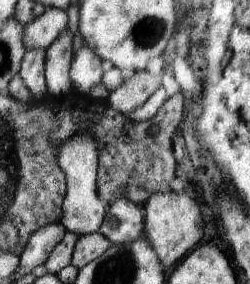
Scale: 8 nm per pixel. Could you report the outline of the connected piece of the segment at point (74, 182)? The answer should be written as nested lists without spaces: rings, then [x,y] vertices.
[[[86,133],[68,139],[64,147],[58,151],[58,165],[64,171],[67,181],[67,194],[63,199],[61,219],[64,229],[77,236],[98,232],[108,205],[97,194],[98,149],[94,145],[94,139]]]

